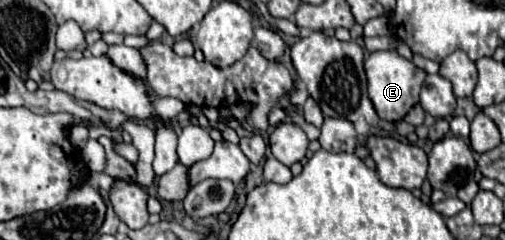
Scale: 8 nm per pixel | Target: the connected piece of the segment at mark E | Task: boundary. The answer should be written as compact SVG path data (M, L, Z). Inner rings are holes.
M372 52L366 62L366 78L368 78L368 94L374 104L374 110L386 122L402 120L408 110L418 102L420 86L426 78L426 72L414 66L410 60L398 56L398 52Z

